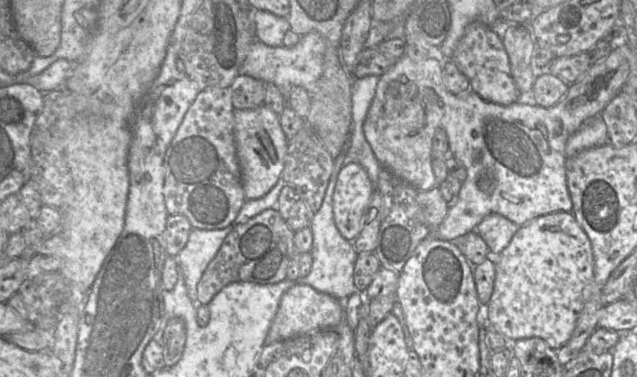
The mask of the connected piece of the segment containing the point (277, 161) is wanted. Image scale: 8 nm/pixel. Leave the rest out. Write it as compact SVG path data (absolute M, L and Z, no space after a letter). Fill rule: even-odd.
M264 104L253 109L234 109L234 140L242 174L246 200L265 196L277 183L284 169L288 140L280 124L279 115Z

